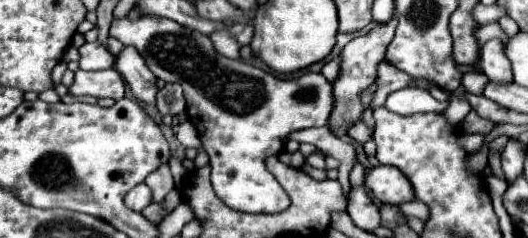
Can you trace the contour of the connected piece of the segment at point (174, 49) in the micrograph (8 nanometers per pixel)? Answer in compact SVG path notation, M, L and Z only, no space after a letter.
M127 16L113 18L109 34L121 40L123 44L135 46L139 54L145 58L147 68L157 78L165 82L177 82L183 86L189 120L195 124L199 138L203 142L203 148L209 154L209 162L213 168L211 170L213 190L227 206L241 212L251 212L251 214L277 214L289 206L289 198L285 190L279 186L279 182L275 182L275 176L265 168L263 160L285 148L289 132L327 124L327 118L331 116L331 108L335 100L333 100L333 84L321 72L319 74L307 72L301 78L293 78L293 80L275 78L273 74L261 68L255 68L243 60L229 60L217 54L213 50L209 36L195 30L191 32L181 24L173 20L163 20L159 16L141 16L135 20L129 20Z

